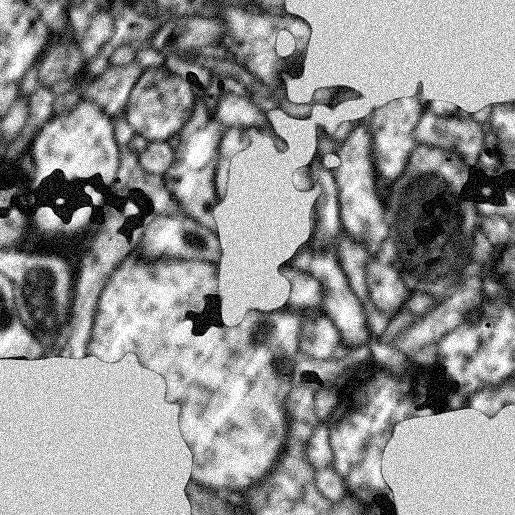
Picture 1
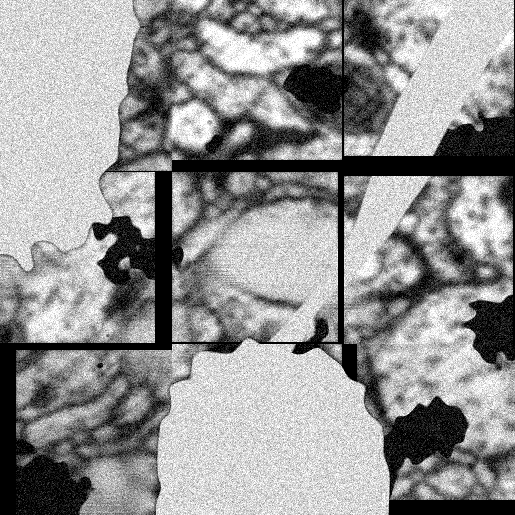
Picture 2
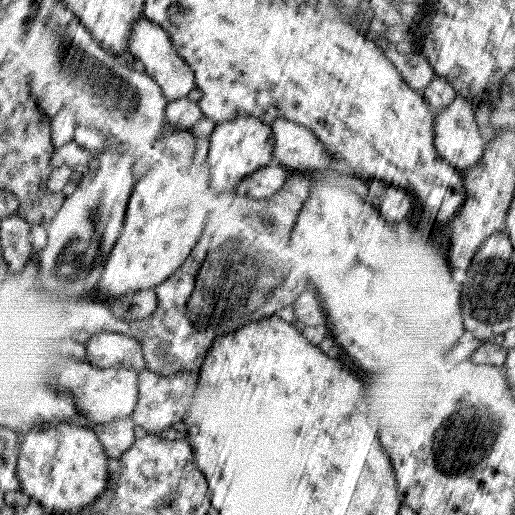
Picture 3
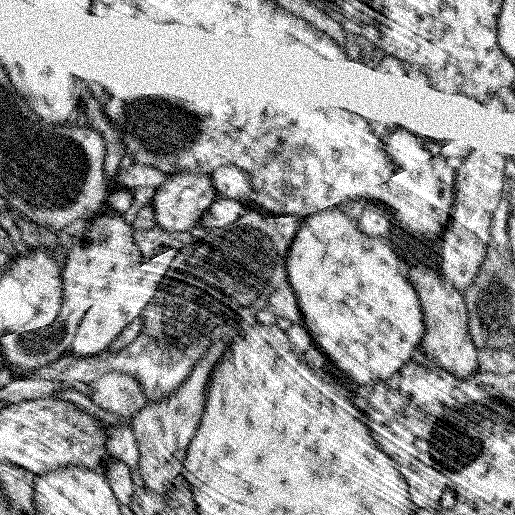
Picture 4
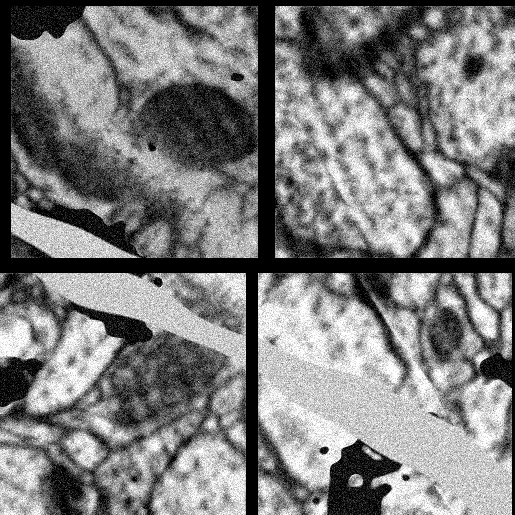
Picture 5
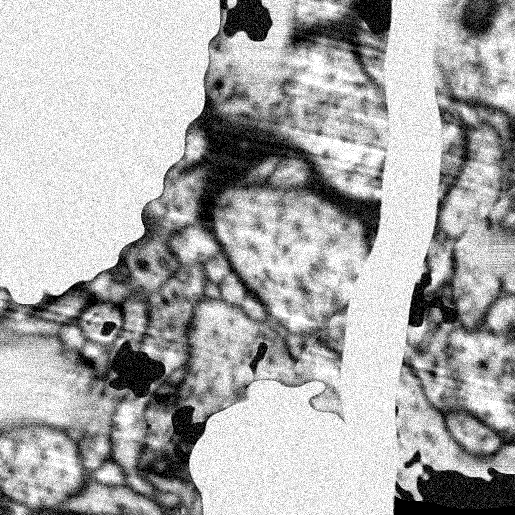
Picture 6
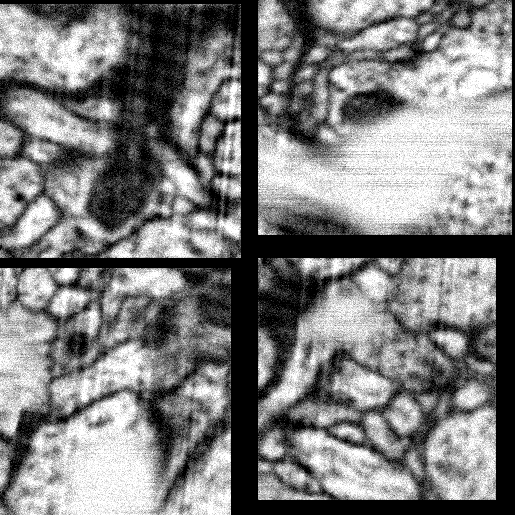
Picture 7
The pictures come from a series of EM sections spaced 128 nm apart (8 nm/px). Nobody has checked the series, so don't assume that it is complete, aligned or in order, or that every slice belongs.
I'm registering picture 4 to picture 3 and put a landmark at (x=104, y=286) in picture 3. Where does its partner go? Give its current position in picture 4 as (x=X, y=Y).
(x=84, y=335)

